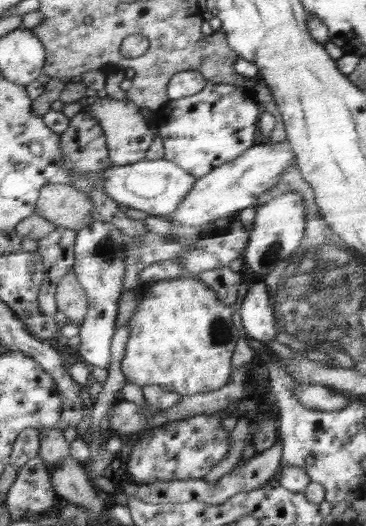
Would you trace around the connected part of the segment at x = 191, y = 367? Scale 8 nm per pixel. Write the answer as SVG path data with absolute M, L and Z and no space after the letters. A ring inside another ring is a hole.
M196 276L146 284L139 295L137 310L128 322L130 336L121 363L127 381L140 388L160 385L181 397L224 388L230 377L232 351L236 347L236 327L232 321L234 309L237 309L235 304L224 305L215 291Z

